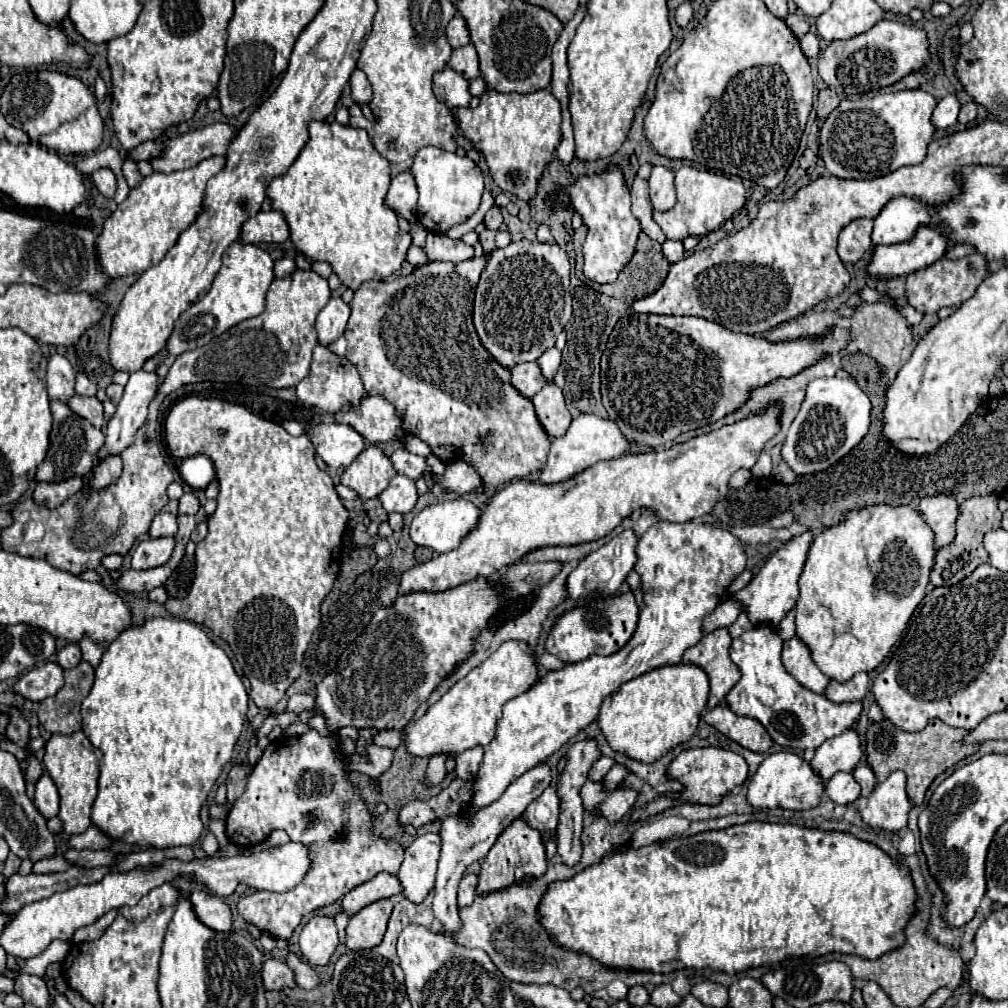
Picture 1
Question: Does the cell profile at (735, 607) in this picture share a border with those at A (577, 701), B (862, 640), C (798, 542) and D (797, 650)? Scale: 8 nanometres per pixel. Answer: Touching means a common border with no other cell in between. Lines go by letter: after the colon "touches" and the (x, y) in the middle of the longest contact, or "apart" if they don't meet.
A: touches (711, 612)
B: apart
C: touches (739, 601)
D: apart

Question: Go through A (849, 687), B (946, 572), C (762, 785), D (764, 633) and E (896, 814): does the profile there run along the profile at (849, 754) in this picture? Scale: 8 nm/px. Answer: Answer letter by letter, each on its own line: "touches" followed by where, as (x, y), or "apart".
A: apart
B: apart
C: touches (814, 771)
D: touches (829, 739)
E: apart

